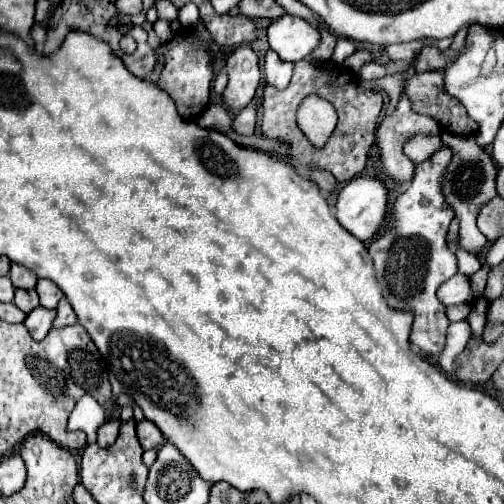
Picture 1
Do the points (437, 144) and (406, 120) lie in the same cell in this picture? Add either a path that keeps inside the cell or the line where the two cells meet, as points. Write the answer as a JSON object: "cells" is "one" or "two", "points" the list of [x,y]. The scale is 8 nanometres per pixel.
{"cells":"two","points":[[417,165],[406,156],[406,153],[404,152],[405,143],[408,143],[409,139],[412,139],[414,136],[417,136],[418,134],[441,135]]}

